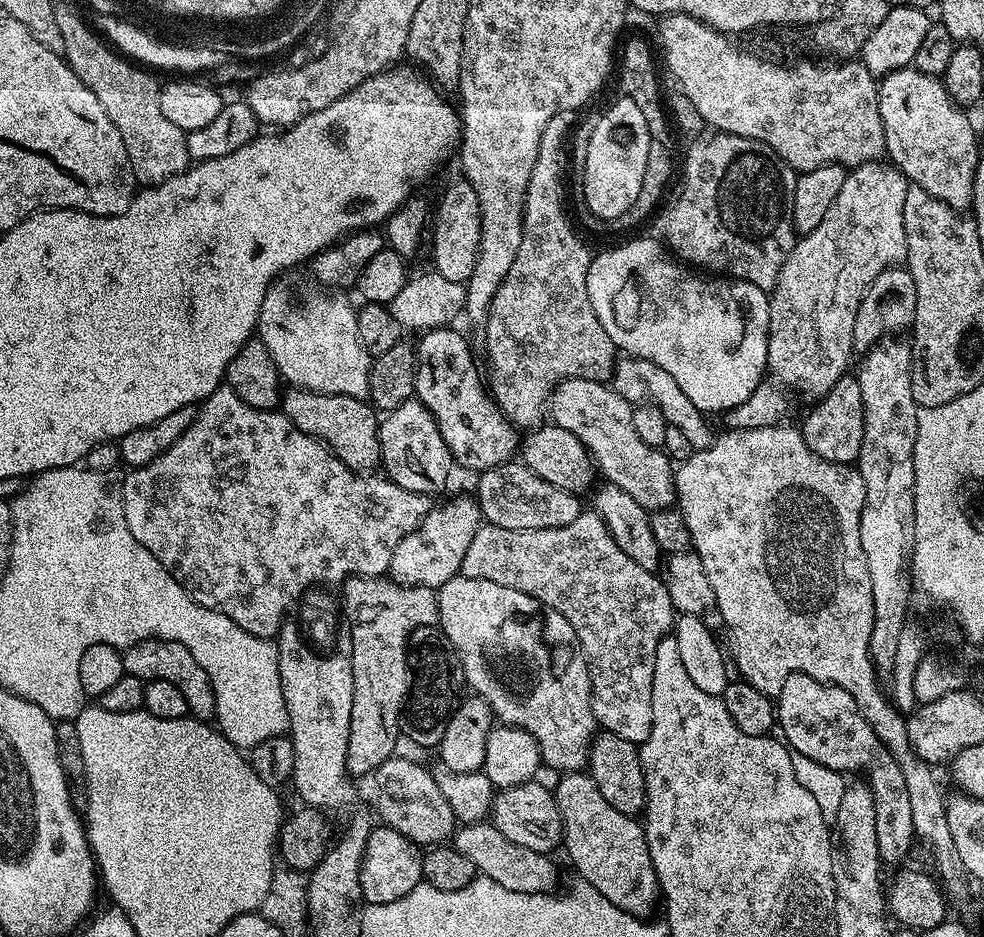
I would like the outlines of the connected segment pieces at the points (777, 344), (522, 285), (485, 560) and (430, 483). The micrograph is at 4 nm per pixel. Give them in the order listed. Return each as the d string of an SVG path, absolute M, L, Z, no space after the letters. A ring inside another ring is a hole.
M891 162L859 164L858 167L849 171L846 182L842 182L842 190L838 190L838 198L834 198L834 206L830 206L830 210L826 210L826 218L822 218L822 222L818 222L818 226L814 226L814 230L803 233L797 239L796 245L792 248L792 252L786 258L786 262L778 274L778 282L772 287L768 297L770 330L768 331L767 371L775 383L788 390L800 388L802 395L809 396L809 401L815 402L820 397L825 396L834 386L834 382L838 382L838 378L842 378L849 371L848 363L851 362L852 356L854 357L852 347L854 342L854 322L858 318L858 306L862 302L866 290L872 285L874 278L878 278L878 274L882 274L884 268L903 265L908 259L906 226L902 222L902 206L906 206L906 190L909 183L908 177L902 175L895 164Z
M559 112L546 122L546 130L542 130L538 158L526 186L522 246L518 246L518 258L514 258L514 266L510 266L510 274L506 274L502 286L498 286L494 300L490 302L488 319L482 324L484 344L488 347L488 368L492 371L491 395L500 413L520 430L531 430L545 423L552 391L563 380L607 381L618 359L618 349L614 342L610 342L610 334L602 330L594 306L590 306L590 294L586 290L590 251L568 225L568 216L560 201L564 192L564 168L560 163L564 160L564 139L572 128L572 119L569 113Z
M581 511L570 526L558 526L550 530L506 530L502 526L484 522L474 534L466 558L462 558L459 575L471 580L498 582L510 590L522 590L530 594L546 608L558 610L570 626L574 626L576 642L590 674L592 709L597 725L605 732L618 734L636 745L650 738L650 726L654 722L652 687L654 686L654 654L658 642L674 628L674 609L663 579L656 572L647 572L630 554L618 550L618 542L595 511Z
M415 398L380 420L380 458L387 479L411 492L436 494L454 469L454 461L430 410Z

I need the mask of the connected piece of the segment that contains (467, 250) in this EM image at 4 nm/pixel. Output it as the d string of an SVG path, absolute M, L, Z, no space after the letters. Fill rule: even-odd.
M460 178L444 192L440 205L434 208L434 227L430 232L430 248L432 244L432 260L434 271L442 274L442 278L450 278L450 282L464 284L474 274L474 262L478 258L478 242L480 241L480 207L478 194L474 194L474 186Z

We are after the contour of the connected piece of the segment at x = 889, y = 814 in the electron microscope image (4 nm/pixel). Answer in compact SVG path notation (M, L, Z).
M795 672L790 674L790 678L786 678L782 690L774 697L774 707L779 731L784 731L783 739L793 753L813 759L814 762L843 774L868 768L866 783L872 789L876 803L881 865L902 863L912 848L912 842L917 839L905 775L891 752L881 744L876 731L858 710L854 697L833 684L824 684L821 680Z

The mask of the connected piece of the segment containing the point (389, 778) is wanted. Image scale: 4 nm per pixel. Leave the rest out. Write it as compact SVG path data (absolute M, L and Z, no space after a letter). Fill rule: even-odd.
M394 754L376 768L375 780L376 812L387 827L398 830L398 834L408 836L421 846L439 845L455 833L458 821L454 810L450 810L450 802L446 802L442 790L438 790L435 775L431 771L428 773L422 765Z

